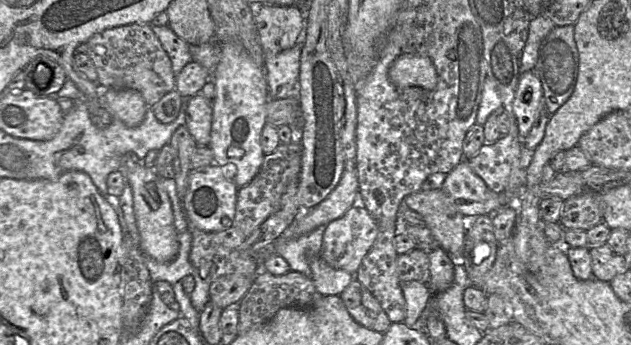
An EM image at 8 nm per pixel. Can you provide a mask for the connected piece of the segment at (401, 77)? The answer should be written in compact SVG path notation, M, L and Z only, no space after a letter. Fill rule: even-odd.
M403 54L389 67L389 80L397 87L421 87L433 90L438 83L438 75L432 60L419 54Z

